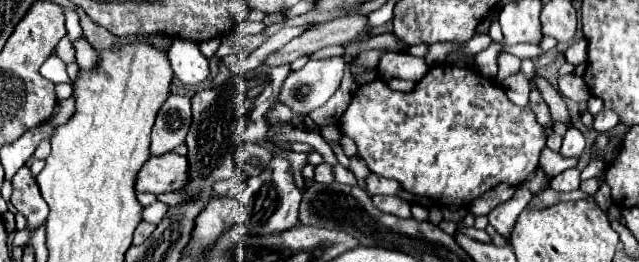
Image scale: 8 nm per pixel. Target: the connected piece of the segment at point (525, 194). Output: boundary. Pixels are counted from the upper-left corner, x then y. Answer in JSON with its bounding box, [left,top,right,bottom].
[487,186,531,238]

